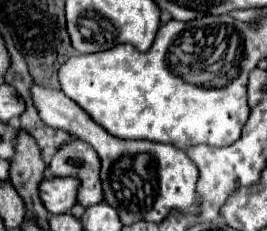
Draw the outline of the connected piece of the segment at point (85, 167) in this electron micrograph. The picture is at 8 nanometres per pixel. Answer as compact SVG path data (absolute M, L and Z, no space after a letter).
M68 138L68 142L54 154L50 162L52 176L72 176L80 180L78 204L90 208L102 202L102 186L100 186L100 158L86 142L76 138Z

